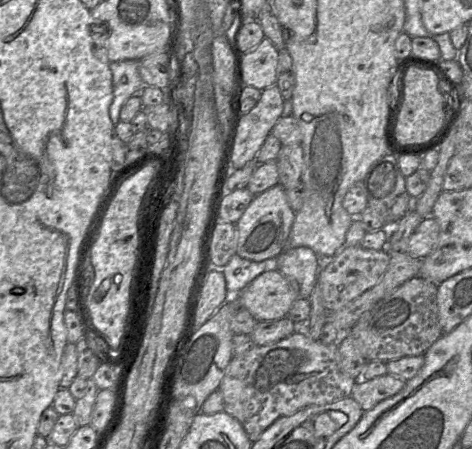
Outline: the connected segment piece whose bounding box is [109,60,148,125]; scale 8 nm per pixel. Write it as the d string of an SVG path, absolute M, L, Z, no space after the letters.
M123 60L109 63L113 81L113 101L109 114L114 125L120 121L120 111L124 103L148 86L145 85L139 74L139 61Z

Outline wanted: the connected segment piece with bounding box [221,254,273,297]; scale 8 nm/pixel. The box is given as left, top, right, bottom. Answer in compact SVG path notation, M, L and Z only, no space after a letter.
M234 254L221 268L230 297L239 296L239 293L257 276L267 271L272 263L254 262Z

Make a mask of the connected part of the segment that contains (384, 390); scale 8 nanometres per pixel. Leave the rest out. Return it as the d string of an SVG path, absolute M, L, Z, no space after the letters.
M388 373L370 380L361 377L355 380L350 396L359 403L364 412L372 409L380 401L397 394L406 382Z

